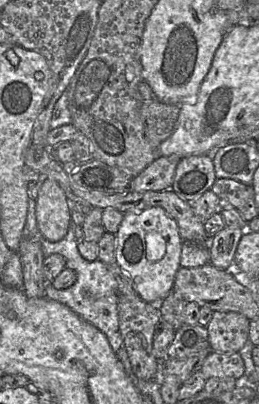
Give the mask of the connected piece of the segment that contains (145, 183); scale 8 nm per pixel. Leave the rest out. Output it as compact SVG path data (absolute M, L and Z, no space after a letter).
M176 154L157 158L132 179L129 190L143 192L171 189L180 160L181 157Z

